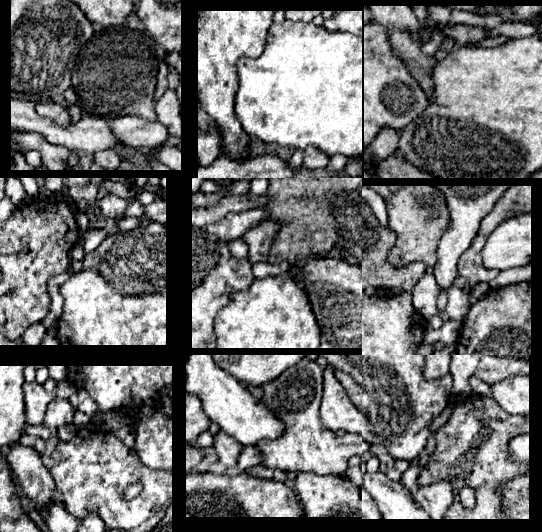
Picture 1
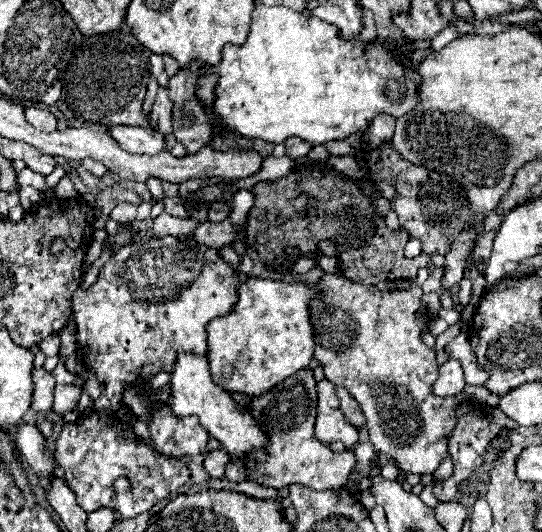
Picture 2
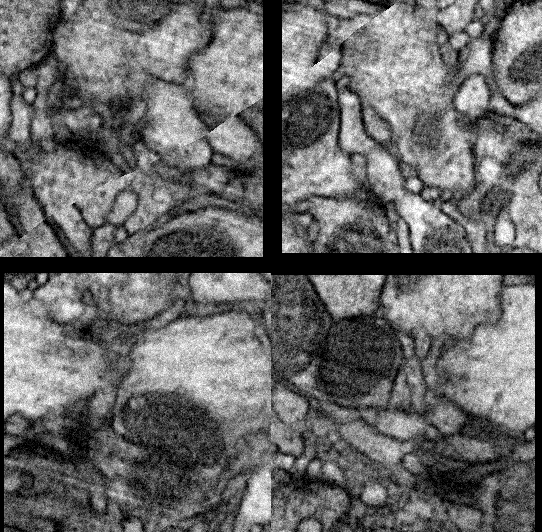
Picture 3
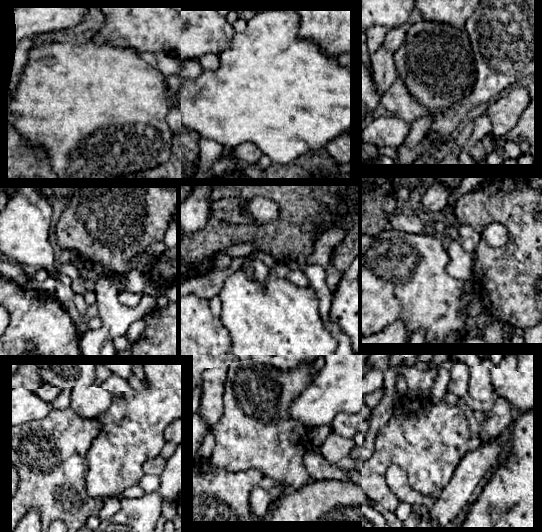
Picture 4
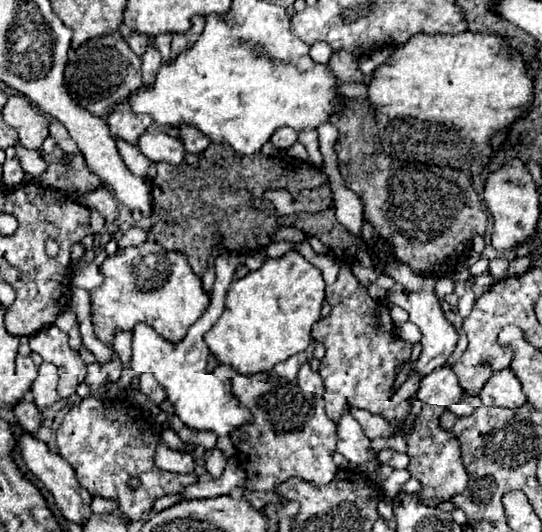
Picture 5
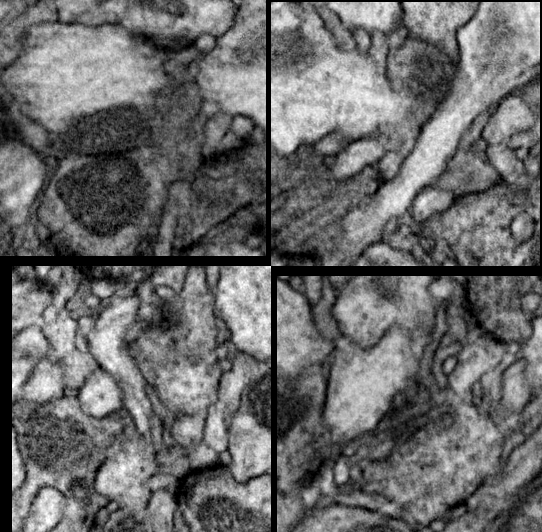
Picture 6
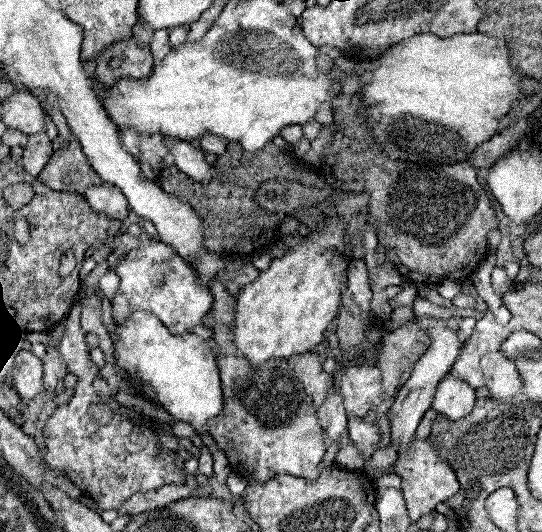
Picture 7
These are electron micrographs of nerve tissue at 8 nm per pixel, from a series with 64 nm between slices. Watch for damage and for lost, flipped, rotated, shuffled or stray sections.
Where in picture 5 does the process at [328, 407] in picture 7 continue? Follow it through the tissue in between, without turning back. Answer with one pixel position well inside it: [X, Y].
[352, 443]

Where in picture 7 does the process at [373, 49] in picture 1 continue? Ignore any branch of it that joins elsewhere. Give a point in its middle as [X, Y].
[211, 87]

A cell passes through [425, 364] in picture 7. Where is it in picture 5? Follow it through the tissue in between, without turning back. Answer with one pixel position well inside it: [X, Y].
[439, 338]

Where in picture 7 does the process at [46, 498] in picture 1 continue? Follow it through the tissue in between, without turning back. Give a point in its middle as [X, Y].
[5, 398]

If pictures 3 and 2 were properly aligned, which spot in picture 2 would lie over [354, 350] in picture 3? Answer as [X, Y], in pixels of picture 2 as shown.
[103, 67]

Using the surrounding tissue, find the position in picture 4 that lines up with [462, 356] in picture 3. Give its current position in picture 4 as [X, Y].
[332, 84]

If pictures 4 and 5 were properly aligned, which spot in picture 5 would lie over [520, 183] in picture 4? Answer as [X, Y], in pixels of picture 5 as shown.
[23, 194]

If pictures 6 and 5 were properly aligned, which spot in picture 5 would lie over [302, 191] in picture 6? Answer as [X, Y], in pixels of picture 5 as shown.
[226, 189]

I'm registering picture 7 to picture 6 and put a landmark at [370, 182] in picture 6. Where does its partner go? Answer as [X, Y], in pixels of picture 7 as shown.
[169, 181]

